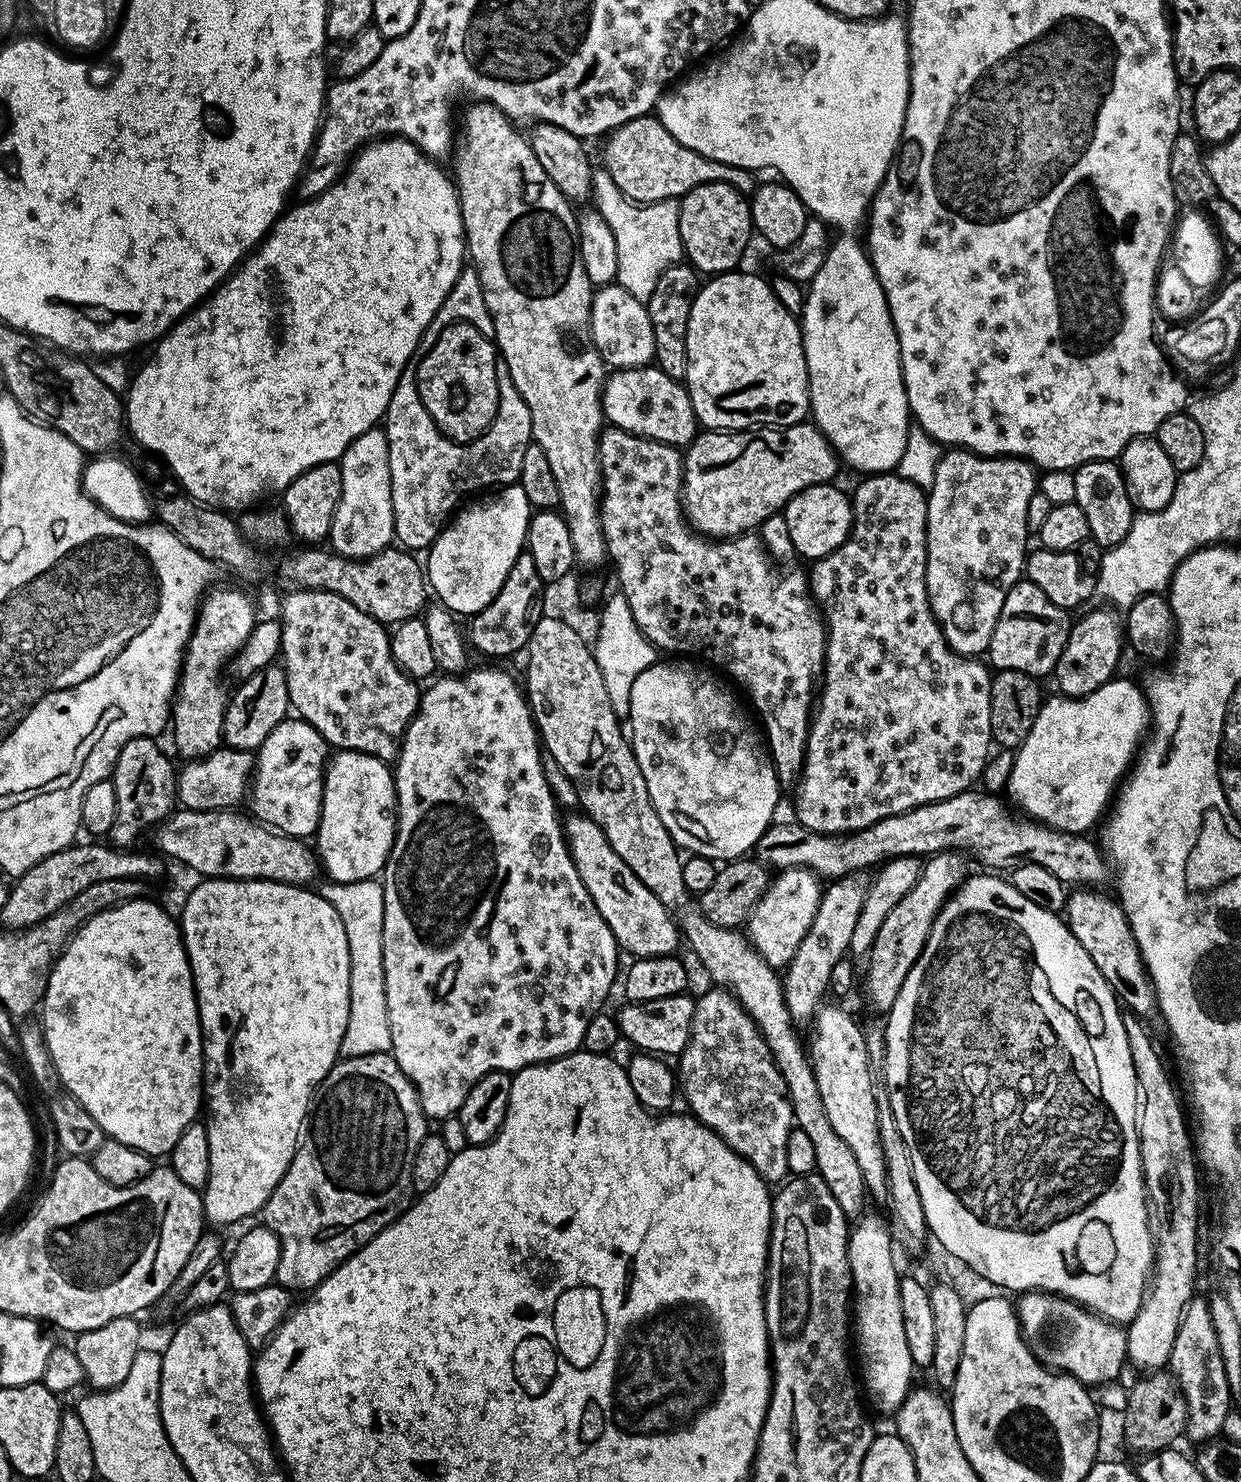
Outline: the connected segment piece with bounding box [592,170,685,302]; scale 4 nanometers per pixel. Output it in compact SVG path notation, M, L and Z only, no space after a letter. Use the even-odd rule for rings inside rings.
M605 170L592 173L592 193L595 211L606 218L610 230L614 230L614 242L618 242L618 274L615 283L624 288L634 298L647 301L658 286L658 278L670 266L685 259L682 234L678 234L677 201L664 200L656 204L632 203L620 192Z

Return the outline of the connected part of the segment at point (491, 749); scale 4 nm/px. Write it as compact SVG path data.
M473 667L473 668L472 668L472 669L471 669L471 670L468 670L468 671L465 671L465 672L464 672L464 673L463 673L463 674L444 674L444 675L441 675L441 676L440 676L440 677L439 677L439 678L440 678L440 679L441 679L441 680L440 680L440 681L438 681L438 682L437 682L437 684L436 684L436 685L434 685L434 686L433 686L433 688L432 688L432 689L430 689L430 690L429 690L429 692L427 692L427 691L425 691L425 692L424 692L424 693L423 693L423 695L421 695L421 697L420 697L420 708L419 708L419 709L418 709L418 710L417 710L417 712L416 712L416 716L415 716L415 717L414 717L414 718L413 718L413 720L412 720L412 721L410 721L410 722L409 722L409 723L408 723L408 728L407 728L407 730L406 730L406 731L404 731L404 741L403 741L403 742L402 742L402 743L401 743L401 744L400 744L400 754L399 754L399 756L397 756L397 757L396 757L396 759L395 759L395 761L394 761L394 779L395 779L395 781L396 781L396 807L397 807L397 809L398 809L398 815L397 815L397 818L396 818L396 837L395 837L395 838L394 838L394 846L393 846L393 847L392 847L392 849L391 849L391 850L390 850L390 854L389 854L389 855L388 855L388 860L387 860L387 861L386 861L386 863L385 863L385 864L384 864L384 871L383 871L383 873L382 873L382 883L383 883L383 886L384 886L384 973L385 973L385 974L386 974L386 1010L387 1010L387 1011L388 1011L388 1017L389 1017L389 1018L390 1018L390 1038L391 1038L391 1039L392 1039L392 1051L391 1051L391 1053L390 1053L390 1055L392 1055L392 1057L394 1057L394 1058L395 1058L395 1059L396 1059L396 1061L397 1061L397 1062L398 1062L398 1066L399 1066L399 1067L400 1067L400 1069L401 1069L401 1070L402 1070L402 1074L406 1074L406 1078L410 1078L410 1082L411 1082L411 1083L412 1083L412 1085L413 1085L413 1086L415 1086L415 1088L416 1088L416 1093L417 1093L417 1094L418 1094L418 1098L419 1098L419 1099L420 1099L420 1105L421 1105L421 1106L422 1106L422 1110L423 1110L423 1111L424 1111L424 1114L425 1114L425 1117L428 1117L428 1118L431 1118L431 1119L432 1119L432 1116L433 1116L433 1118L434 1118L434 1119L436 1119L436 1122L443 1122L443 1121L445 1121L445 1120L447 1120L447 1119L448 1119L448 1117L450 1117L450 1116L455 1116L455 1115L457 1115L457 1113L459 1113L459 1110L460 1110L460 1107L461 1107L461 1106L462 1106L462 1102L466 1102L466 1094L470 1094L470 1090L471 1090L471 1089L472 1089L472 1087L473 1087L473 1086L475 1086L475 1084L477 1084L477 1083L478 1083L478 1081L479 1081L479 1080L481 1080L481 1078L483 1078L483 1076L485 1076L485 1075L486 1075L486 1074L490 1074L490 1073L491 1073L491 1072L507 1072L507 1073L509 1073L509 1074L515 1074L515 1073L517 1073L517 1072L519 1072L519 1071L520 1071L520 1069L521 1069L521 1068L527 1068L527 1067L528 1067L528 1065L529 1065L529 1064L542 1064L542 1063L544 1063L544 1061L545 1061L545 1060L557 1060L557 1058L559 1058L559 1057L560 1057L560 1056L568 1056L568 1055L570 1055L570 1053L572 1053L572 1052L574 1052L574 1051L577 1051L577 1049L579 1049L579 1048L580 1048L580 1047L581 1047L581 1045L583 1045L583 1043L584 1043L584 1035L585 1035L585 1034L586 1034L586 1026L590 1026L590 1018L591 1018L591 1017L592 1017L592 1016L594 1016L594 1015L596 1015L596 1013L597 1013L597 1012L599 1012L599 1011L601 1011L601 1009L603 1009L603 1008L604 1008L604 1007L605 1007L605 1005L604 1005L604 999L606 999L606 998L607 998L607 996L608 996L608 991L610 991L610 990L611 990L611 988L612 988L612 983L614 983L614 982L615 982L615 980L616 980L616 983L617 983L617 980L618 980L618 972L617 972L617 976L616 976L616 952L617 952L617 953L618 953L618 945L617 945L617 942L616 942L616 939L615 939L615 938L614 938L614 934L613 934L613 933L612 933L612 931L611 931L611 930L610 930L610 926L606 926L606 922L605 922L605 921L604 921L604 919L603 919L603 918L602 918L602 914L598 914L598 910L597 910L597 909L596 909L596 907L595 907L595 906L594 906L594 902L593 902L593 901L592 901L592 899L591 899L591 898L590 898L590 894L589 894L589 893L588 893L588 891L587 891L587 890L586 890L586 886L582 886L582 878L578 878L578 870L577 870L577 869L576 869L576 867L575 867L575 866L574 866L574 862L573 862L573 861L572 861L572 855L571 855L571 854L569 854L569 852L568 852L568 841L567 841L567 839L566 839L566 837L565 837L565 835L564 835L564 829L563 829L563 827L562 827L562 812L561 812L561 809L560 809L560 808L559 808L559 807L558 807L558 805L557 805L557 803L556 803L556 798L555 798L555 796L554 796L554 794L553 794L553 793L552 793L552 792L551 792L551 786L550 786L550 785L548 785L548 784L547 784L547 782L546 782L546 778L545 778L545 777L544 777L544 776L543 776L543 762L542 762L542 760L541 760L541 755L542 755L542 745L541 745L541 743L540 743L540 737L539 737L539 735L538 735L538 733L537 733L537 731L536 731L536 721L535 721L535 720L533 720L533 719L532 719L532 709L531 709L531 708L529 708L529 706L528 706L528 702L527 702L527 699L526 699L526 696L525 696L525 693L524 693L524 692L523 692L523 691L522 691L522 688L521 688L521 685L520 685L520 688L519 688L519 686L518 686L518 685L516 685L516 680L515 680L515 678L514 678L514 677L512 677L512 676L511 676L511 674L510 674L510 673L508 673L508 672L503 672L503 670L502 670L502 669L500 669L500 668L476 668L476 669L474 669L474 668L475 668L475 667Z

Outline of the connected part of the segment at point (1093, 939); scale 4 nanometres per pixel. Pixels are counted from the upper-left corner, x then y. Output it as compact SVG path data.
M1090 888L1073 891L1066 905L1068 929L1074 934L1074 938L1078 938L1082 950L1090 954L1094 966L1098 966L1102 978L1106 978L1108 985L1122 1001L1123 1007L1140 1018L1155 1017L1158 1012L1156 991L1148 976L1144 959L1140 956L1138 942L1130 930L1130 922L1119 903L1111 895L1108 897L1103 896L1104 894L1103 891Z

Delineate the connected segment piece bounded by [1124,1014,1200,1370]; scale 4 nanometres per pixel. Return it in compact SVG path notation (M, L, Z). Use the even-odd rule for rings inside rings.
M1135 1015L1124 1016L1126 1038L1130 1042L1134 1088L1138 1093L1140 1175L1148 1201L1148 1226L1154 1237L1154 1267L1141 1308L1126 1328L1126 1356L1136 1368L1160 1370L1167 1365L1174 1350L1174 1336L1178 1334L1184 1307L1197 1291L1196 1231L1200 1228L1200 1180L1196 1177L1198 1157L1194 1151L1194 1136L1189 1121L1188 1124L1184 1121L1176 1088L1144 1024L1145 1021Z

